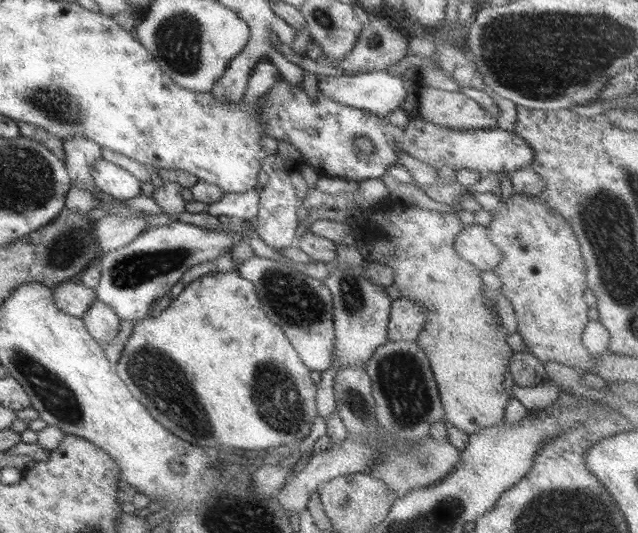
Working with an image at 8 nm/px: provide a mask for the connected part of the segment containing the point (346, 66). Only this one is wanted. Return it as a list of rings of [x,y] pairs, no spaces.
[[[370,13],[369,25],[364,24],[354,48],[339,63],[330,62],[346,74],[385,70],[407,55],[409,44],[386,19]]]

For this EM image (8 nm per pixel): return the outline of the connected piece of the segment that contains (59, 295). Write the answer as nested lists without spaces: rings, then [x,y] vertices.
[[[78,279],[67,281],[53,288],[52,298],[56,306],[76,318],[84,318],[87,310],[97,300],[97,293],[94,289],[81,284]]]

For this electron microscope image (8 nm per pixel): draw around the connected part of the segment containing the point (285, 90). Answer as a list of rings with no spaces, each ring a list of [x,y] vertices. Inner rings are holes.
[[[282,77],[262,98],[261,123],[266,136],[294,145],[303,154],[299,163],[314,166],[320,176],[355,180],[357,183],[366,179],[380,179],[387,170],[400,164],[399,152],[407,152],[435,169],[447,166],[450,170],[465,168],[479,173],[491,170],[510,174],[529,168],[534,158],[533,148],[514,131],[502,130],[497,126],[476,130],[449,129],[416,115],[409,119],[404,128],[400,128],[386,117],[338,104],[323,95],[318,101],[312,101],[302,86],[291,85]],[[361,136],[373,142],[375,149],[372,155],[362,155],[356,150],[355,140]]]

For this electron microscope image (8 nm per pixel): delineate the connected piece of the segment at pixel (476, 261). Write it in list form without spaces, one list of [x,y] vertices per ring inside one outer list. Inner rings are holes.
[[[481,225],[464,226],[454,241],[454,250],[482,272],[494,270],[502,262],[502,250],[490,242],[487,228]]]

